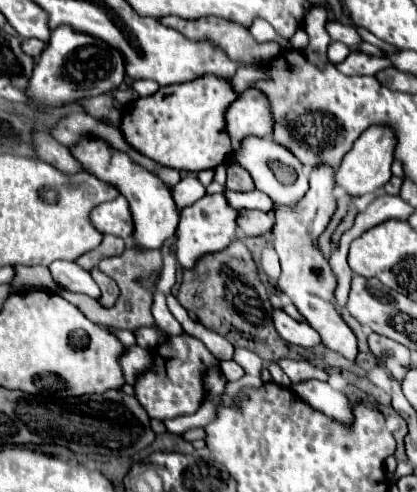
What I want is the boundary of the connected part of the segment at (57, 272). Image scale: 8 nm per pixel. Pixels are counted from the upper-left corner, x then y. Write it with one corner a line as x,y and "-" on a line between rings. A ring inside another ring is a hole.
54,261
50,267
52,279
56,285
60,285
64,291
84,293
92,298
98,299
98,285
92,279
90,271
82,269
78,263
70,261

